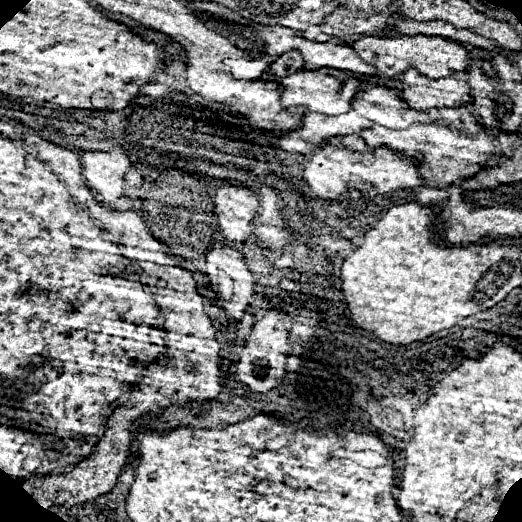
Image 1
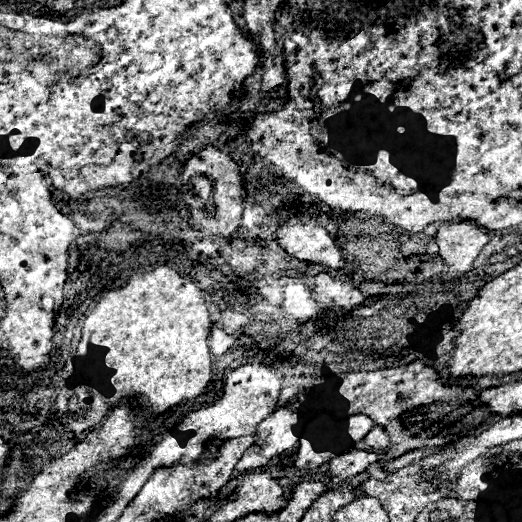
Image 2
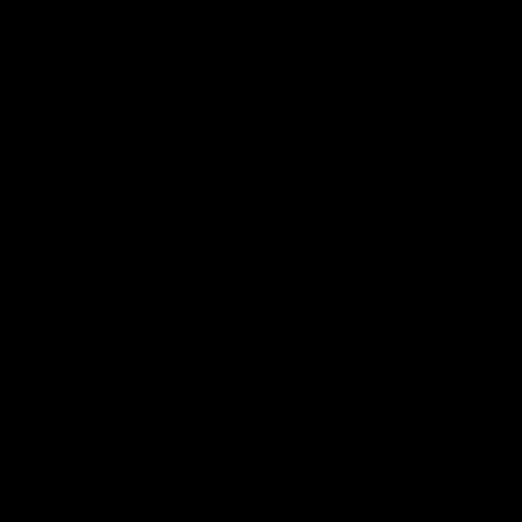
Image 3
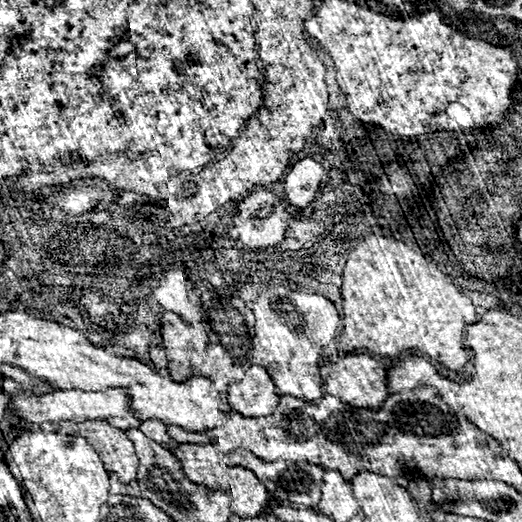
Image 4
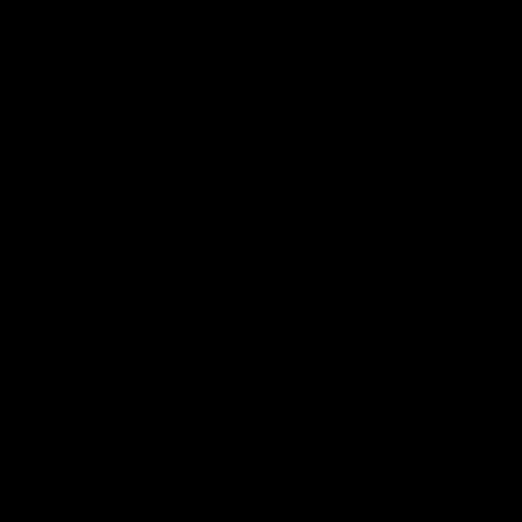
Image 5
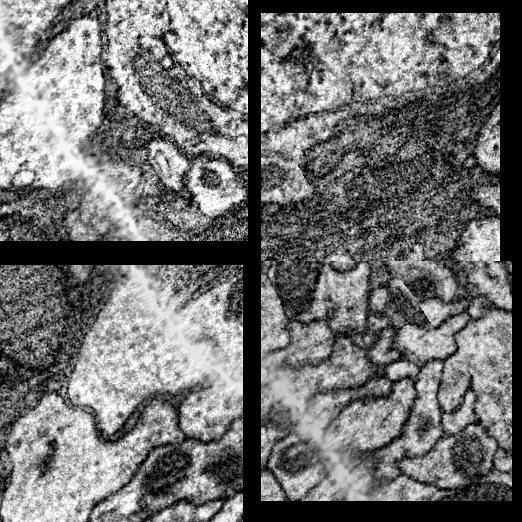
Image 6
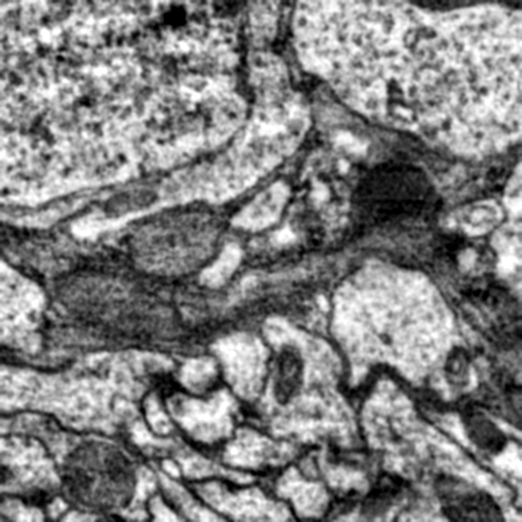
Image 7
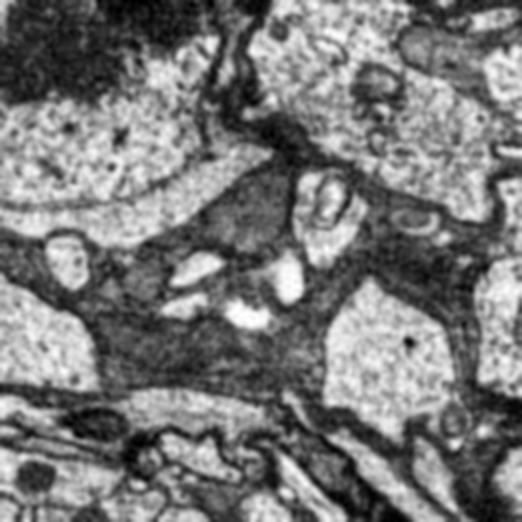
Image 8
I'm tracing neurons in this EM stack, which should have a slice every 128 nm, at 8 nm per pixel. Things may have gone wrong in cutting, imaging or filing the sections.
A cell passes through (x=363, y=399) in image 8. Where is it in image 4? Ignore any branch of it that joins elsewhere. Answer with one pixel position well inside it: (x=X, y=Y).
(x=392, y=300)

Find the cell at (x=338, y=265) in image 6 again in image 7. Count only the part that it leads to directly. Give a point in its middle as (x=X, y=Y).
(x=242, y=356)

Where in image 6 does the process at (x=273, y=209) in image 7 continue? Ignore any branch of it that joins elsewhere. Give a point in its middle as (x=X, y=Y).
(x=170, y=164)

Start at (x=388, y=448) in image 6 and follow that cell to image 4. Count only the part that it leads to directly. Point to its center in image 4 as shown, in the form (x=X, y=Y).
(x=199, y=512)

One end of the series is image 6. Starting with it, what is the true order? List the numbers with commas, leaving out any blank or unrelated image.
6, 4, 7, 1, 2, 8

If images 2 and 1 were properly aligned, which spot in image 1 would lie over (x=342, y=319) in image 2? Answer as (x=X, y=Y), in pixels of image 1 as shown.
(x=246, y=168)

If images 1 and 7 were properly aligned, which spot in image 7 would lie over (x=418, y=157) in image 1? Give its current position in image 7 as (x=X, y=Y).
(x=322, y=439)

